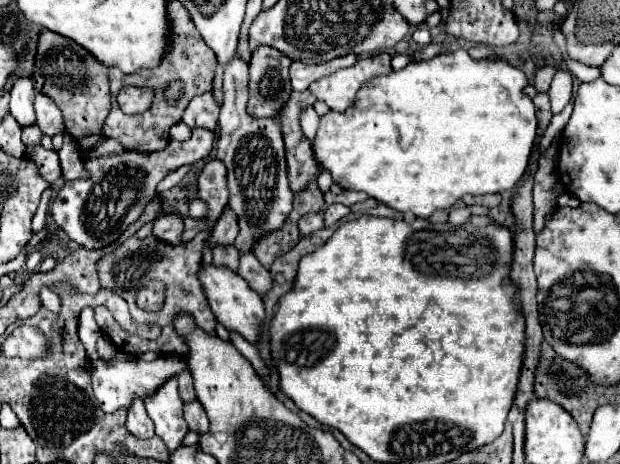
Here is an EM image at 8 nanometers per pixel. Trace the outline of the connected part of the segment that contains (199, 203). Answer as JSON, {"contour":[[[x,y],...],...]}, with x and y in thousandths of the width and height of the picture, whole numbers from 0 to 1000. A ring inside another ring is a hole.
{"contour":[[[311,429],[306,438],[303,463],[311,472],[327,468],[334,457],[334,440],[323,429]]]}

